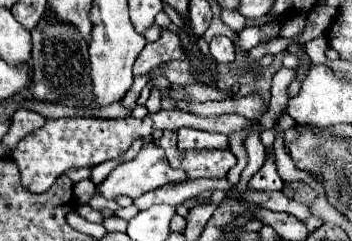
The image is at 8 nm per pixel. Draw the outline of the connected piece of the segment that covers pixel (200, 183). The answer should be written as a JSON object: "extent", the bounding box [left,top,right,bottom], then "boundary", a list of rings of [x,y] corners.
{"extent":[133,179,233,209],"boundary":[[[189,179],[183,183],[169,183],[155,191],[147,191],[143,197],[137,197],[133,203],[139,209],[149,209],[153,203],[167,203],[167,205],[181,205],[185,199],[191,199],[203,191],[231,191],[233,185],[223,179]]]}

